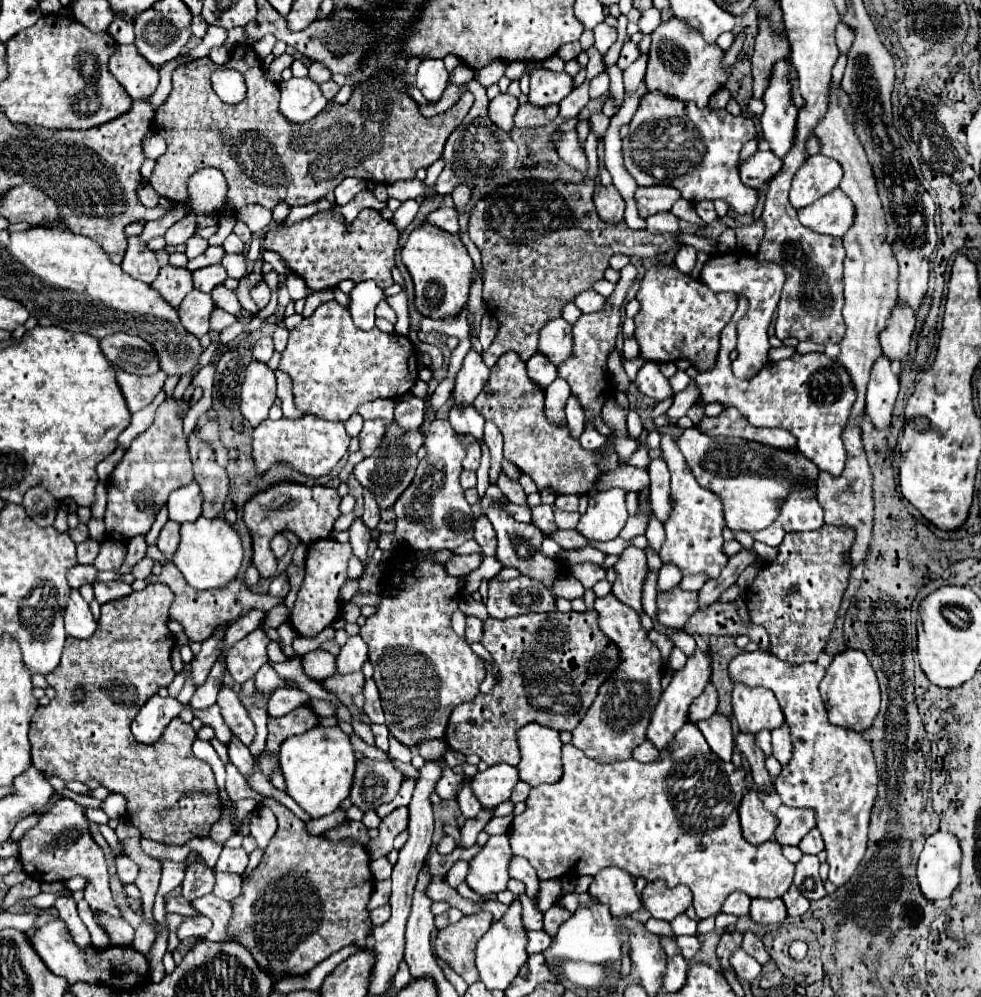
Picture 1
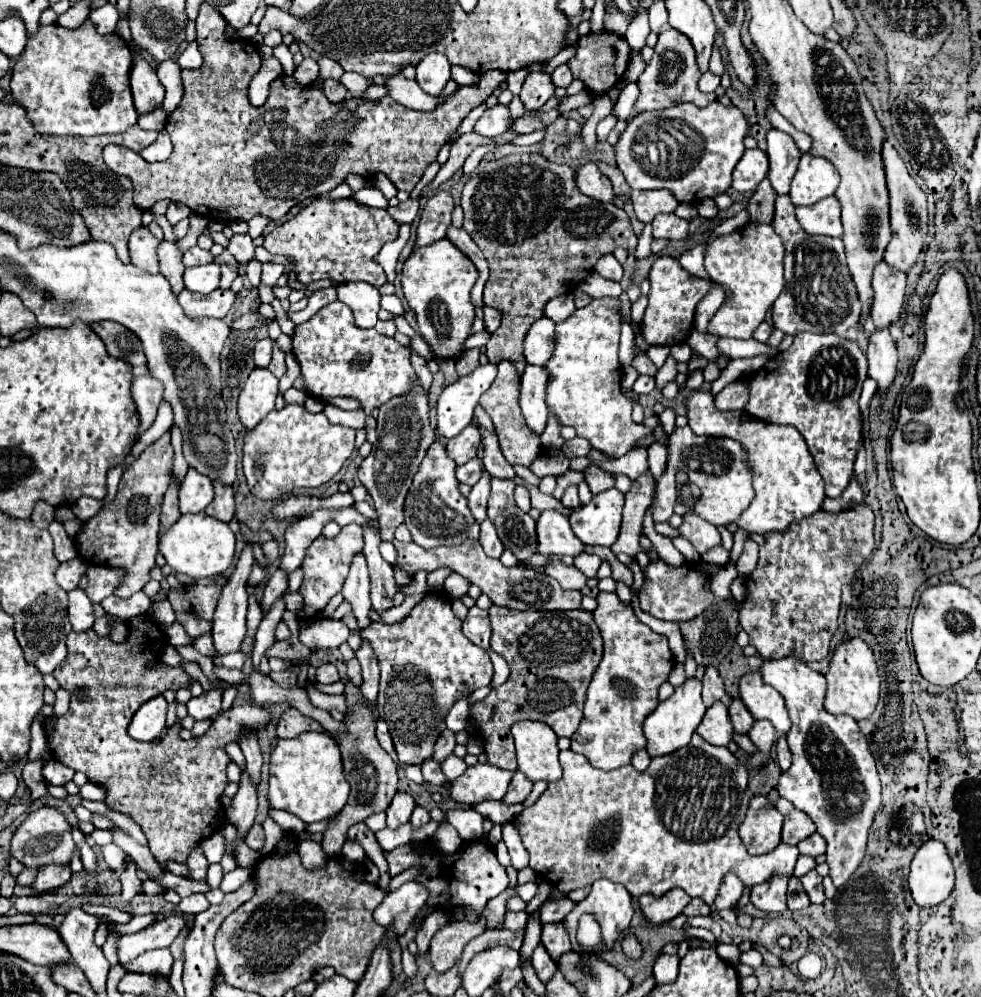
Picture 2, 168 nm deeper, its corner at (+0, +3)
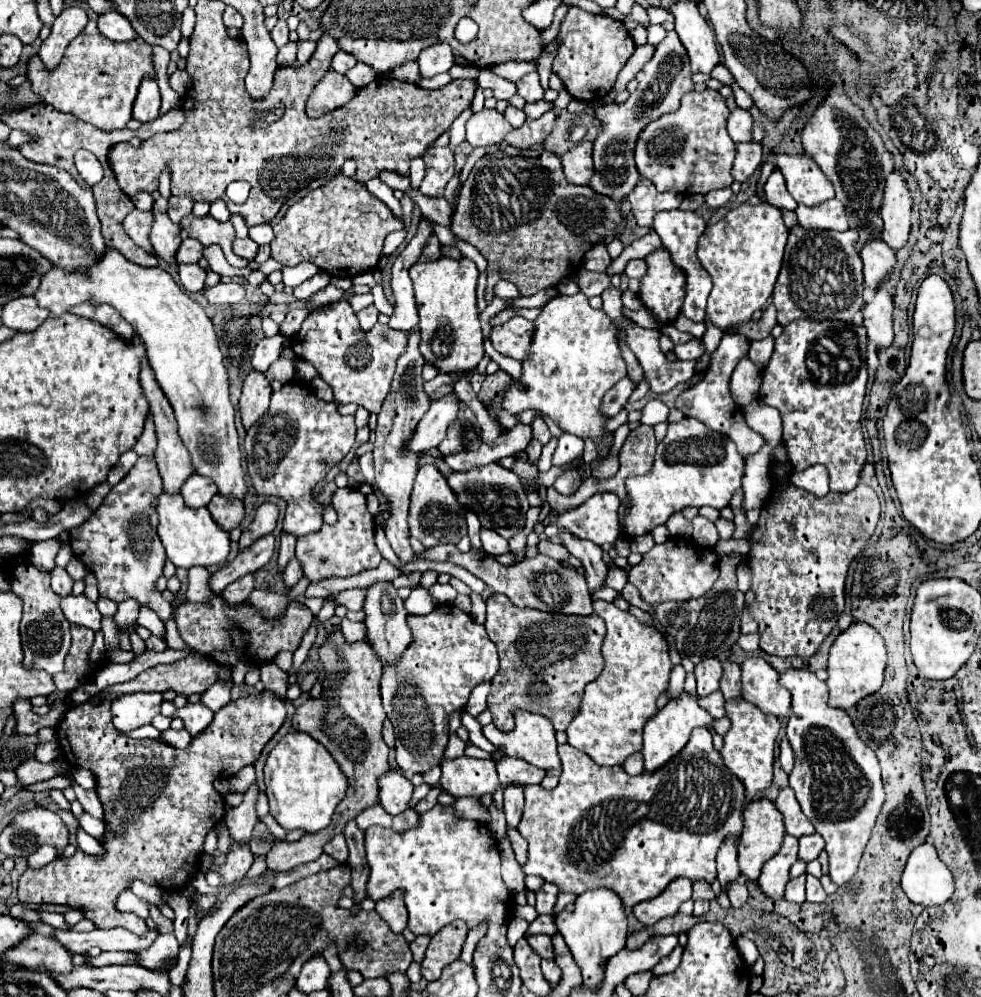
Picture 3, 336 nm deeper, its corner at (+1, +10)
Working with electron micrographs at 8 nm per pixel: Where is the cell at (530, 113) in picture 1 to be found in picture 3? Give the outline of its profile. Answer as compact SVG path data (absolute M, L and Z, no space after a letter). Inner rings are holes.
M547 111L543 113L539 119L527 119L521 127L513 129L511 133L505 135L505 141L513 147L519 147L519 149L529 149L529 147L535 147L535 145L541 145L545 141L545 137L551 133L555 125L555 113L553 111Z

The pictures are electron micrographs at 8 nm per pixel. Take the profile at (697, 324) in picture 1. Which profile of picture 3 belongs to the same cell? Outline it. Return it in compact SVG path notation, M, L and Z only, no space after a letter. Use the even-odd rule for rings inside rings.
M657 249L645 257L647 275L641 277L641 303L661 323L673 323L685 299L685 271L673 263L667 249Z

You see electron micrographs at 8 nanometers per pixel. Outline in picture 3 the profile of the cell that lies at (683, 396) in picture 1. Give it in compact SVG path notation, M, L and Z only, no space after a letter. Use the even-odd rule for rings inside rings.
M685 417L679 423L669 423L665 439L657 445L655 463L653 463L651 473L643 475L643 477L629 477L627 479L627 493L629 493L629 499L631 499L631 509L625 511L625 507L621 507L619 521L623 525L627 525L627 535L629 537L637 537L637 535L651 533L651 529L657 527L657 525L665 525L665 521L673 513L677 513L679 509L683 509L687 505L691 505L691 507L709 505L709 507L721 511L723 507L729 505L733 495L741 489L743 471L745 471L745 459L739 457L739 453L735 449L735 443L729 437L723 437L721 433L715 433L715 431L707 429L697 419L687 419Z

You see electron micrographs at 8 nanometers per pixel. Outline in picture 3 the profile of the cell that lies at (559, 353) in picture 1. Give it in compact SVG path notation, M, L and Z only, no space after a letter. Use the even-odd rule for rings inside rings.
M513 317L511 321L491 329L493 347L511 359L519 361L523 361L523 357L527 359L531 341L533 341L533 323L523 317Z

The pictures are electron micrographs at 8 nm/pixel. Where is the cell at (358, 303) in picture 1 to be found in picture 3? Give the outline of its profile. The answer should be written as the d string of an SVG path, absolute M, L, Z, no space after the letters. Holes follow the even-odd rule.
M371 305L371 307L365 307L363 311L359 311L357 313L357 317L359 317L359 323L361 323L361 329L371 329L375 323L377 323L377 315L379 315L379 311L375 309L375 305Z

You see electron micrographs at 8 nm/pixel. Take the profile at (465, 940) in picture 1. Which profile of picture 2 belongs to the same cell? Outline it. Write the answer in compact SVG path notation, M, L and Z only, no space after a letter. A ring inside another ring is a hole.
M480 916L478 922L468 922L468 920L456 920L452 924L442 926L436 936L432 938L430 944L430 960L432 960L432 968L436 972L446 972L450 970L460 954L462 948L476 938L478 934L482 934L486 930L486 920Z

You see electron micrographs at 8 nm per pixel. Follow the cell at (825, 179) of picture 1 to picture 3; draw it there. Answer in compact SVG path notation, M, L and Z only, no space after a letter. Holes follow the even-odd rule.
M809 155L777 157L777 167L783 171L787 191L797 203L819 205L835 195L831 181Z

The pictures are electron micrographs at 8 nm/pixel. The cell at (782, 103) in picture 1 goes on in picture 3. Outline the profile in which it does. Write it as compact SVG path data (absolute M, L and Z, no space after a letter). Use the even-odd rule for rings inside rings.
M773 169L773 173L769 175L769 179L765 183L765 197L767 197L767 203L775 205L775 207L785 207L785 209L797 207L795 199L787 193L785 177L783 177L781 169Z

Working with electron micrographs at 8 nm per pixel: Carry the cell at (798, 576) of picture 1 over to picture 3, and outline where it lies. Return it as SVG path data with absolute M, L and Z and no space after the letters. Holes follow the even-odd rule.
M791 485L787 493L771 497L761 509L761 517L749 535L749 567L753 571L751 591L755 599L749 603L747 613L759 623L761 649L779 657L811 657L823 643L823 639L835 627L845 607L845 577L849 563L865 549L879 521L877 493L867 485L857 485L849 493L829 491L817 499L811 493Z

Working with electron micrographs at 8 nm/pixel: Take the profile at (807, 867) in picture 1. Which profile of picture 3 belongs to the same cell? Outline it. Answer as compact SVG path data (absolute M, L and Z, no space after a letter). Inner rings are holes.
M807 875L807 901L821 903L821 901L825 901L825 897L827 897L827 893L823 891L819 879L813 875Z

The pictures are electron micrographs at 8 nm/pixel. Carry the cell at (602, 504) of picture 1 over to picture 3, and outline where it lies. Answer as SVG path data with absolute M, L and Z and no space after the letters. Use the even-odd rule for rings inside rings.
M595 493L591 499L587 499L583 505L559 515L559 519L555 523L544 527L544 535L547 539L558 535L559 527L571 531L575 537L581 539L589 539L595 545L613 545L619 537L619 497L615 493Z

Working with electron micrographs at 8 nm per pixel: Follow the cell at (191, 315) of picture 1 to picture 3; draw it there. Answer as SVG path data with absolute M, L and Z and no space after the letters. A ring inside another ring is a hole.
M219 283L201 291L211 305L235 305L245 297L245 289L239 283Z

